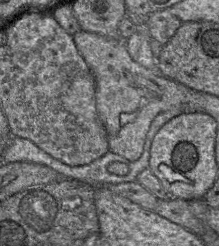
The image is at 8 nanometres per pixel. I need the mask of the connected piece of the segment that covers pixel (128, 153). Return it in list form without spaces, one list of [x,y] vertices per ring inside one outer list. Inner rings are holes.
[[[83,30],[74,34],[73,40],[95,80],[96,110],[107,133],[109,150],[130,162],[138,160],[143,152],[152,120],[158,114],[170,109],[185,109],[195,91],[163,75],[155,75],[136,63],[126,49],[125,40],[112,39]]]

